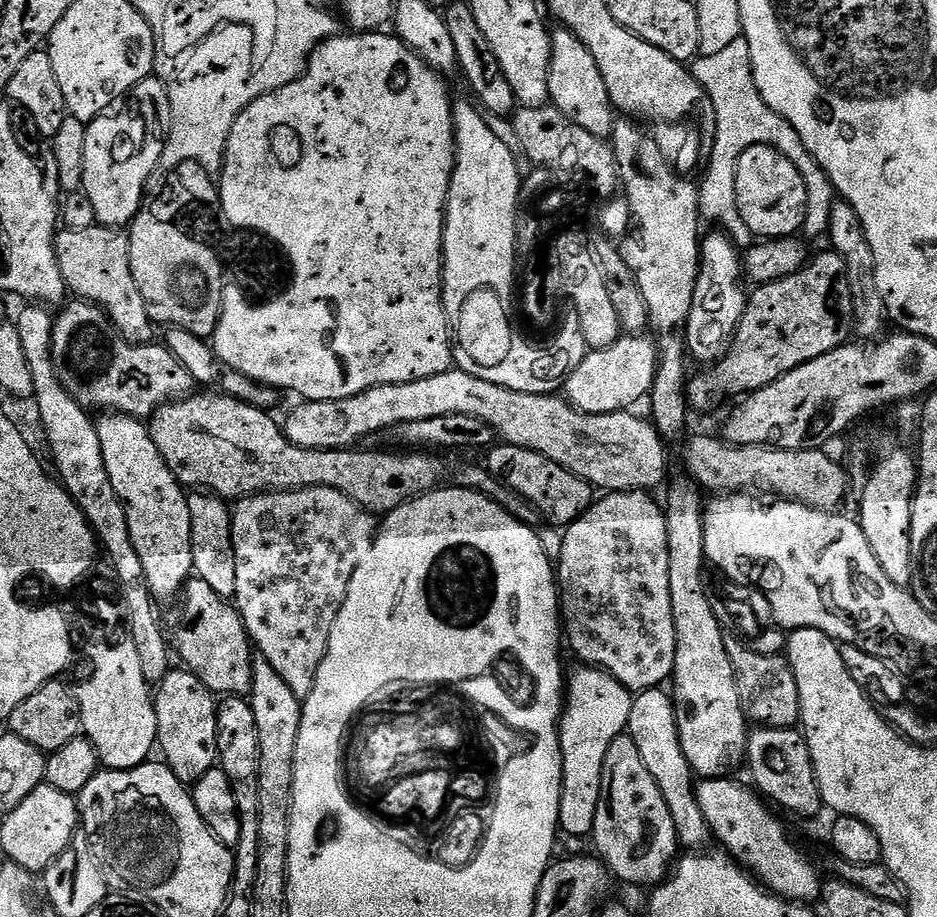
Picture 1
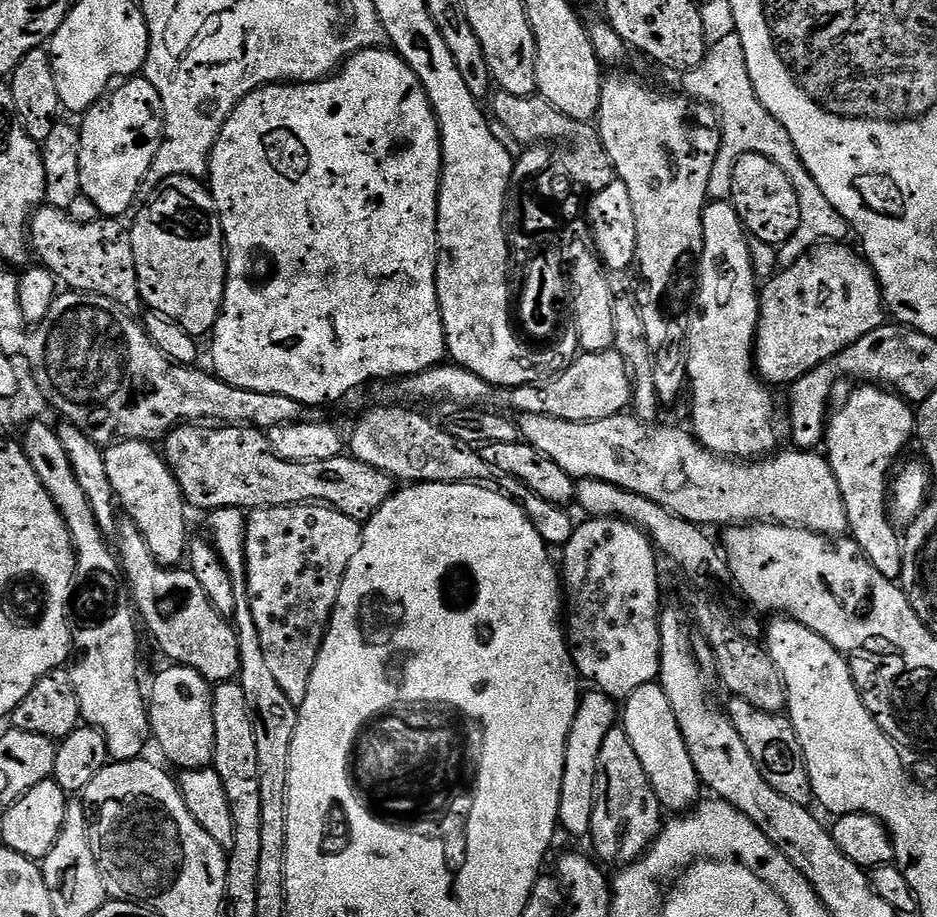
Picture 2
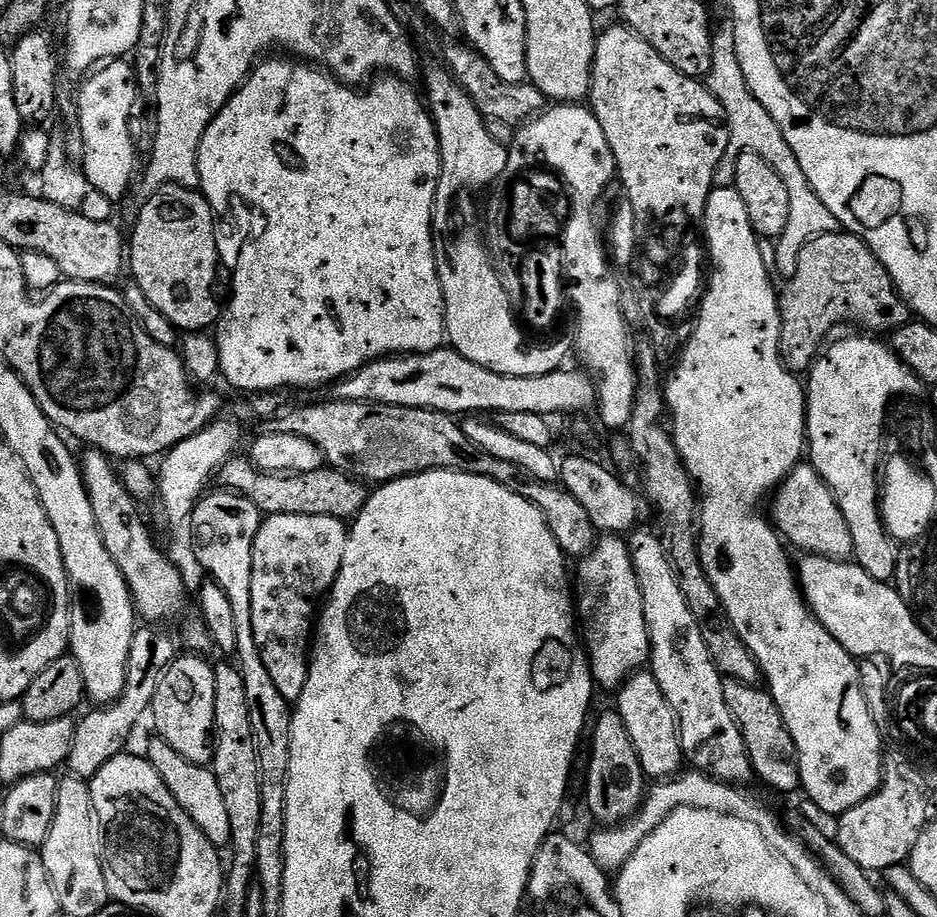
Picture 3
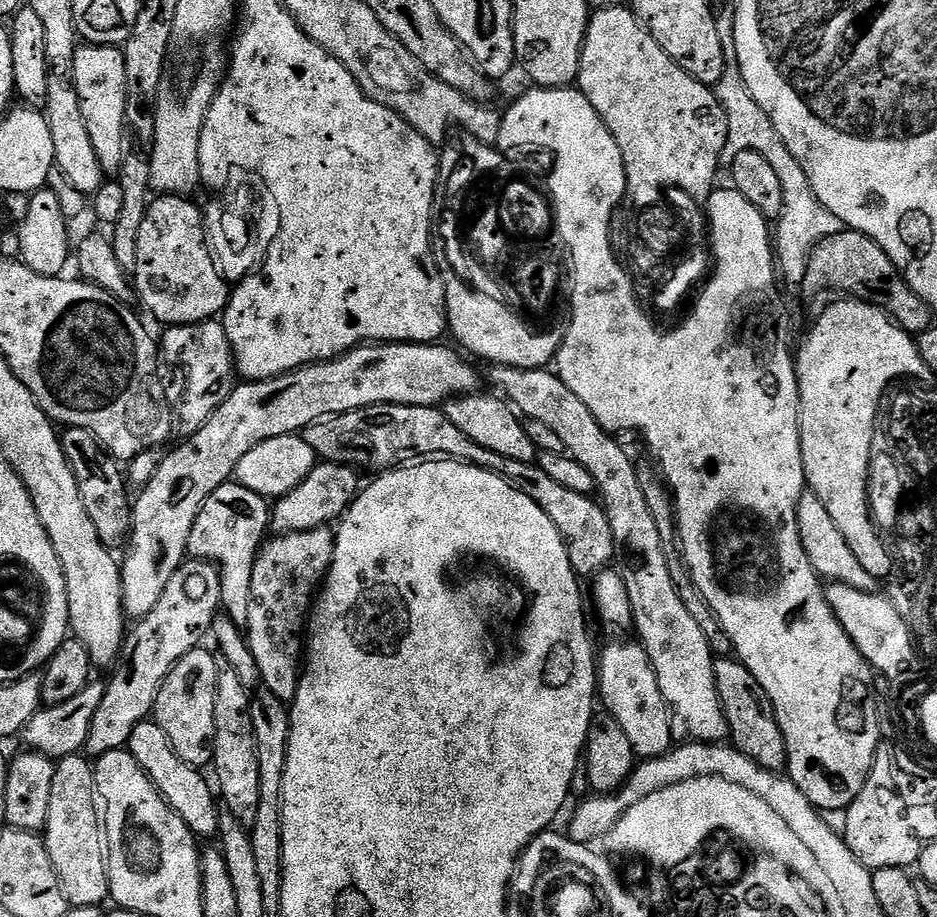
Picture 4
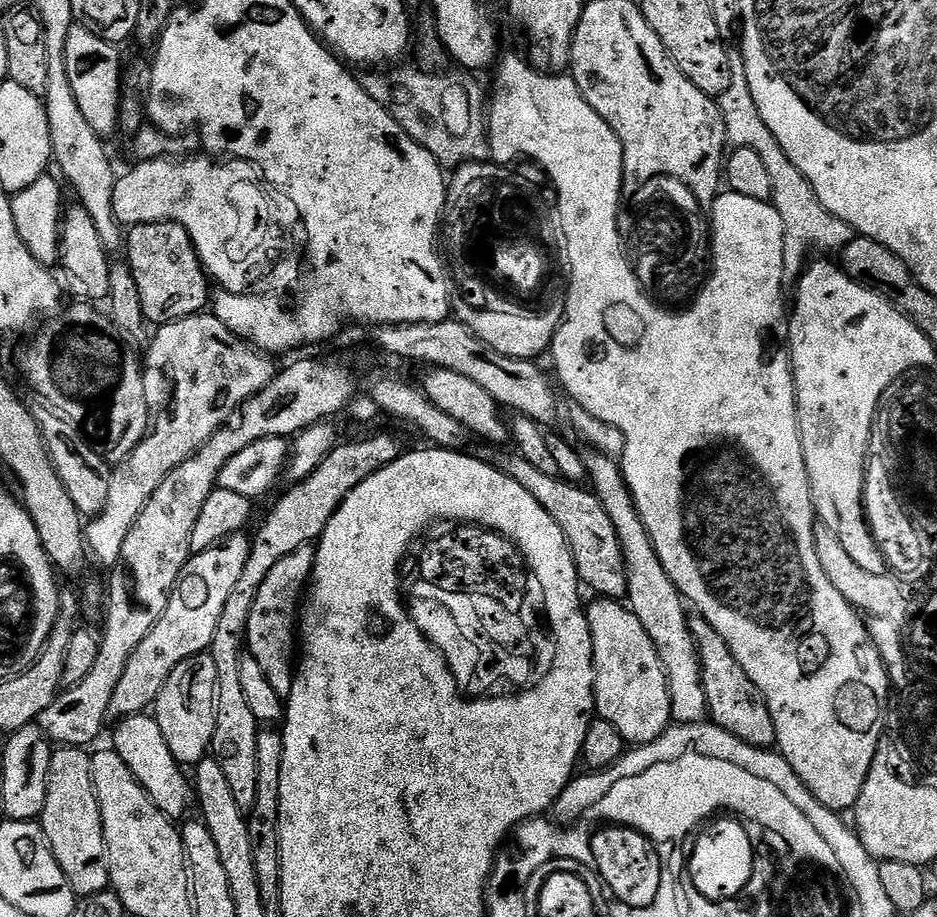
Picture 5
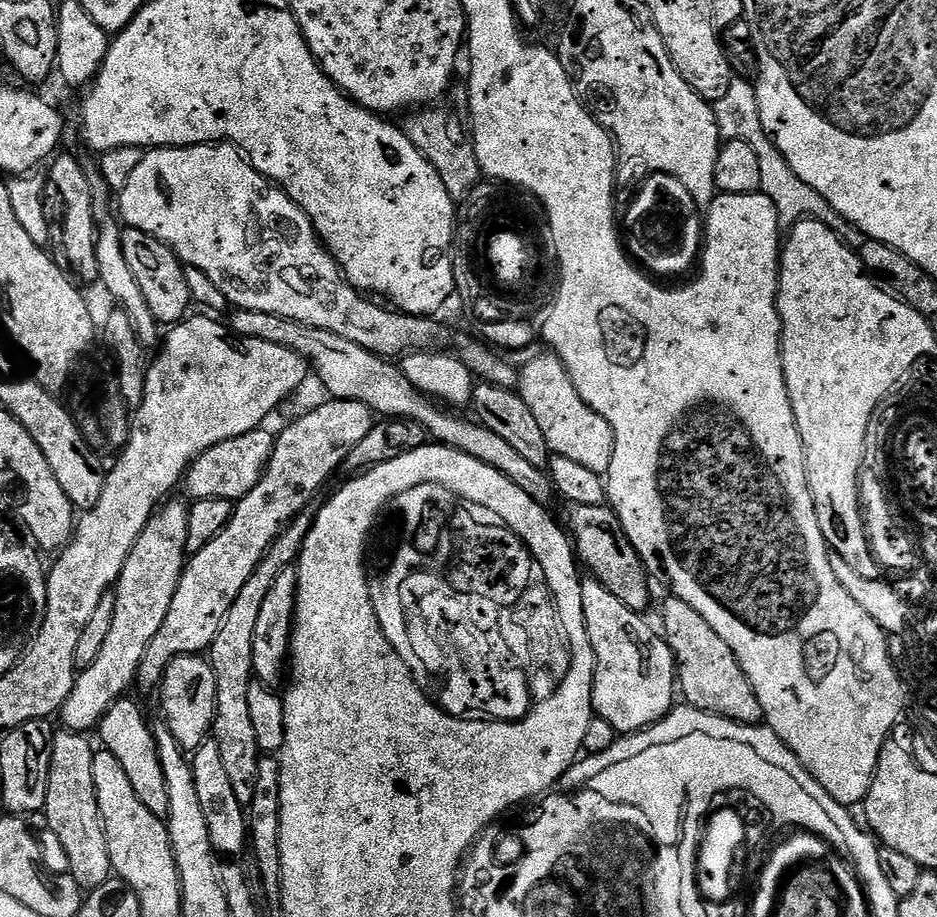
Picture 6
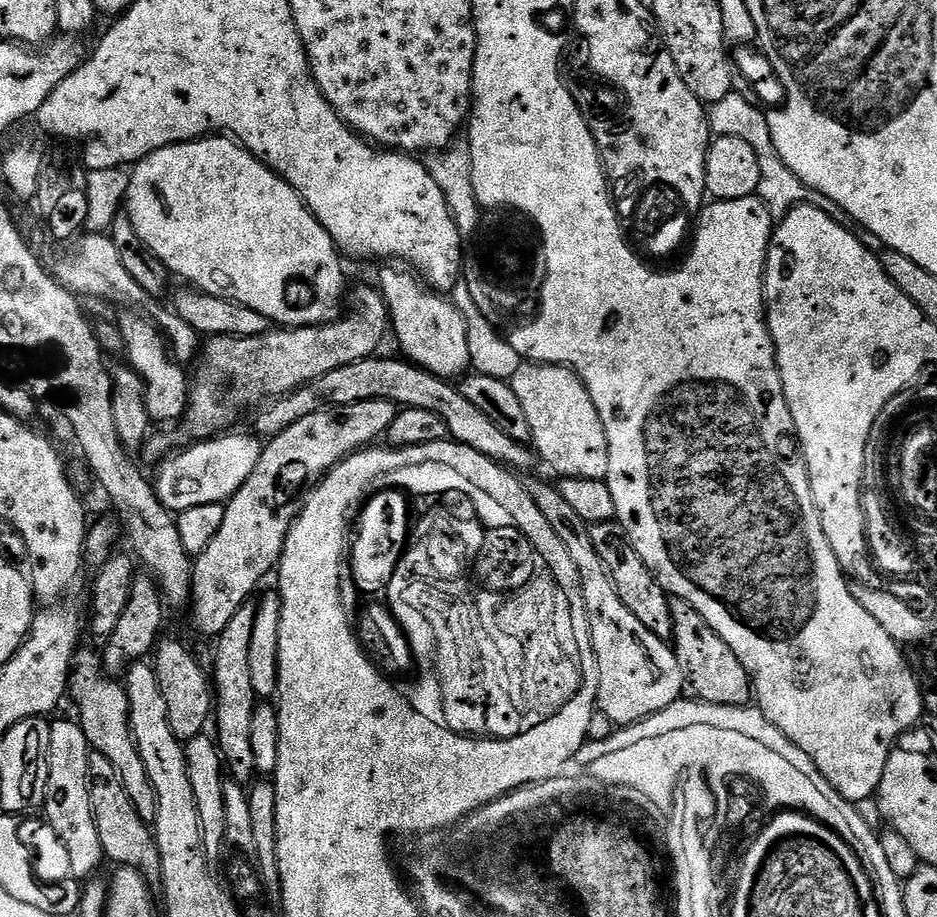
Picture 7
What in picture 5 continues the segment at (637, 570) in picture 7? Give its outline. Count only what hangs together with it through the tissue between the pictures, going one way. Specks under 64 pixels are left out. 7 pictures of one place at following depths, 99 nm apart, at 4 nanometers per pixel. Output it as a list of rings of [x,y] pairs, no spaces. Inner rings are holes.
[[[488,446],[481,447],[481,449],[481,452],[478,452],[479,459],[499,468],[510,478],[514,478],[514,482],[518,482],[518,486],[523,486],[526,494],[532,495],[534,502],[541,504],[546,510],[546,514],[550,514],[550,518],[554,518],[554,522],[558,522],[558,526],[568,543],[570,554],[574,558],[576,576],[579,578],[581,585],[587,591],[589,588],[590,591],[596,592],[592,594],[597,597],[623,601],[628,594],[628,579],[626,578],[626,562],[622,558],[622,542],[618,542],[618,530],[614,526],[614,522],[610,522],[610,517],[606,515],[602,502],[598,502],[595,492],[560,476],[542,474],[542,470],[530,466],[530,462],[526,462],[526,458],[522,458],[518,454],[507,456],[504,450],[493,450]]]

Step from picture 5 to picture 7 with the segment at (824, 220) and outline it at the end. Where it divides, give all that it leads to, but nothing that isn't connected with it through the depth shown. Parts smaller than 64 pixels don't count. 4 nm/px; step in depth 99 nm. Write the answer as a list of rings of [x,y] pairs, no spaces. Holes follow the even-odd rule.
[[[734,90],[730,94],[726,94],[726,98],[722,98],[722,102],[711,105],[707,109],[708,126],[712,129],[713,137],[742,138],[742,142],[748,143],[754,149],[754,154],[758,154],[758,170],[760,171],[758,198],[766,206],[773,221],[784,220],[791,208],[796,208],[800,204],[809,204],[822,210],[822,214],[830,214],[830,218],[834,218],[834,222],[838,222],[843,228],[850,230],[854,234],[854,238],[858,238],[858,242],[862,242],[862,246],[866,246],[871,252],[883,253],[885,247],[882,238],[876,237],[871,230],[866,230],[866,226],[862,226],[857,220],[850,218],[850,214],[846,214],[837,204],[830,202],[830,198],[826,198],[820,192],[815,192],[813,188],[806,186],[806,182],[802,182],[792,173],[790,166],[786,166],[786,162],[782,162],[778,150],[774,150],[774,138],[770,138],[770,126],[765,109],[759,103],[749,99],[747,95],[745,96],[739,96],[739,91]]]

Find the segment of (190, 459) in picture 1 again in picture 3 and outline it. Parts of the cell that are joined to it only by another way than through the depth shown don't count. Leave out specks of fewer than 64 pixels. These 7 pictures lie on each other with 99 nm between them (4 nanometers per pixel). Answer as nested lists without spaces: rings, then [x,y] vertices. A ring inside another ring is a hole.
[[[229,459],[220,467],[218,480],[230,492],[238,492],[250,498],[258,506],[261,514],[277,516],[278,514],[326,514],[348,522],[364,508],[370,492],[356,477],[340,472],[337,468],[325,466],[313,472],[298,472],[285,478],[280,474],[267,474],[260,471],[251,459]]]

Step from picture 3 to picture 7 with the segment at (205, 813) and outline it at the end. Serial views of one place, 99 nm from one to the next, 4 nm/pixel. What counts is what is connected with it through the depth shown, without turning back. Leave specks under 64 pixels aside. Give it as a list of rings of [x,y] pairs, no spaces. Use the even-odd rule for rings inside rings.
[[[77,651],[74,667],[70,677],[70,700],[76,703],[80,711],[78,723],[86,734],[92,752],[101,752],[110,758],[110,766],[118,774],[130,802],[138,810],[145,822],[155,822],[158,818],[158,794],[150,782],[150,774],[146,774],[146,766],[132,740],[132,727],[128,721],[130,702],[128,689],[119,679],[113,678],[106,671],[101,657],[92,652]]]

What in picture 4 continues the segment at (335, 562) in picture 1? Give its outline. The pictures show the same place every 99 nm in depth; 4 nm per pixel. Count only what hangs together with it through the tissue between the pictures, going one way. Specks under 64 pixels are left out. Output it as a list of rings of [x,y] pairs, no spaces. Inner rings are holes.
[[[331,527],[315,528],[285,536],[273,535],[256,555],[246,629],[248,649],[254,654],[254,662],[258,662],[261,685],[286,705],[291,705],[298,694],[302,657],[306,652],[306,625],[314,597],[332,565],[335,545]]]

